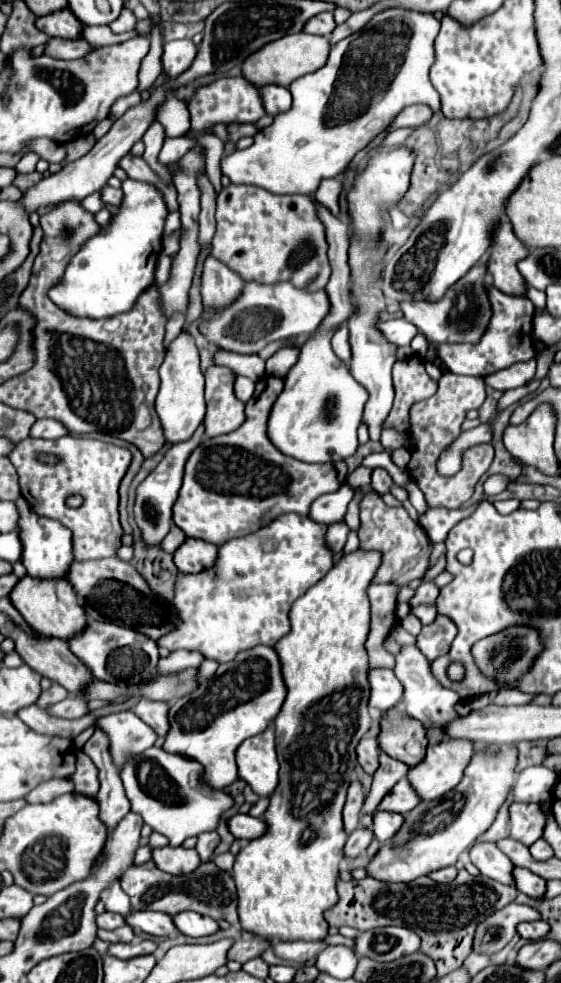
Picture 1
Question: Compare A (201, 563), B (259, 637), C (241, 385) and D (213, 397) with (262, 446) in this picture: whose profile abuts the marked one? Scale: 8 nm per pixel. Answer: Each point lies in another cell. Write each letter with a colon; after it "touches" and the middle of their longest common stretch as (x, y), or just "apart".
A: touches (204, 540)
B: touches (239, 537)
C: touches (253, 393)
D: touches (233, 429)

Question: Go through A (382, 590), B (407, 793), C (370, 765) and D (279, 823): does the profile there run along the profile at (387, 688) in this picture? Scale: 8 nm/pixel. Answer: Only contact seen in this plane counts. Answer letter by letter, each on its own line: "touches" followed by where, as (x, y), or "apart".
A: touches (381, 666)
B: apart
C: apart
D: touches (369, 689)

